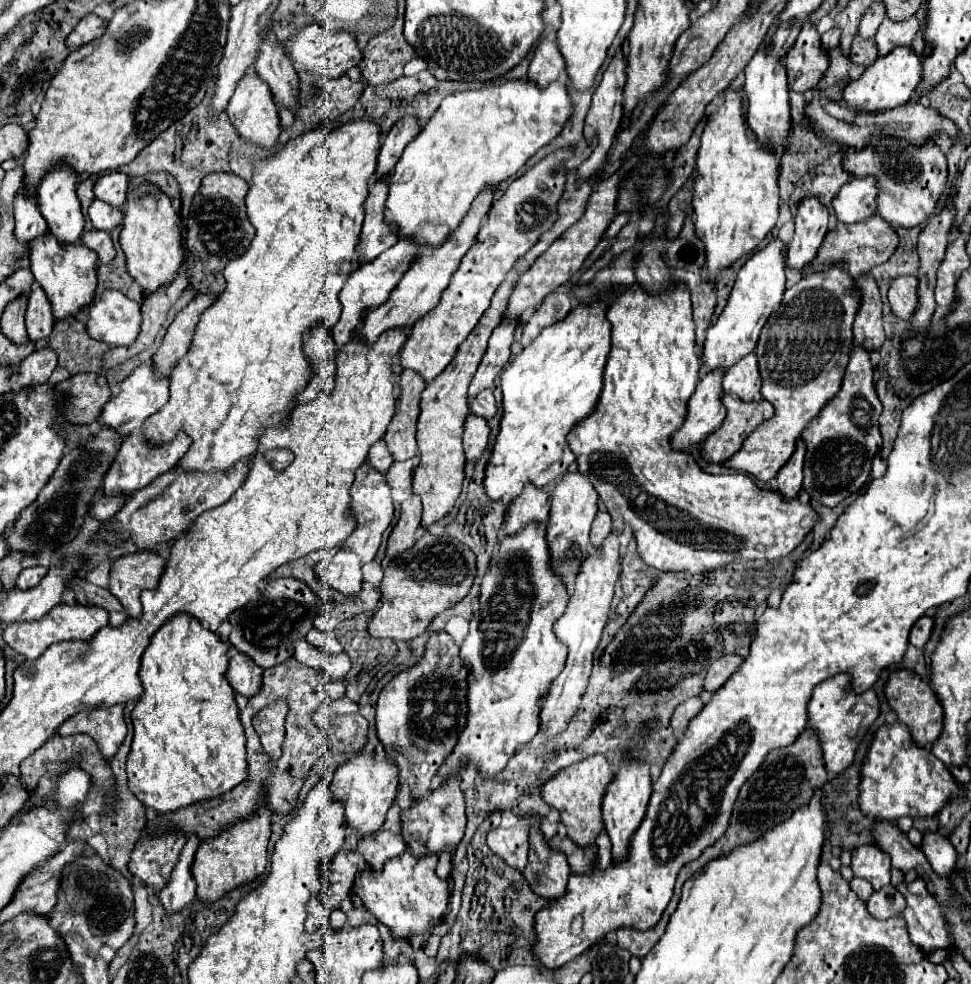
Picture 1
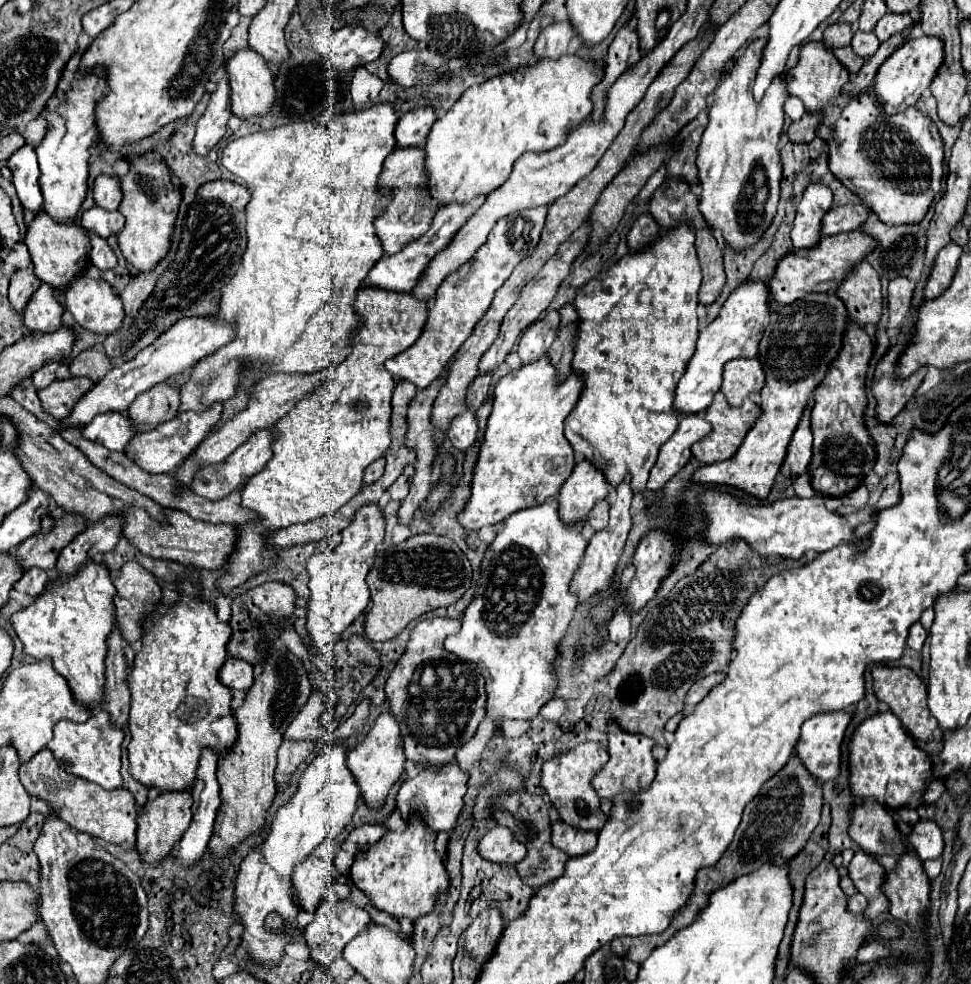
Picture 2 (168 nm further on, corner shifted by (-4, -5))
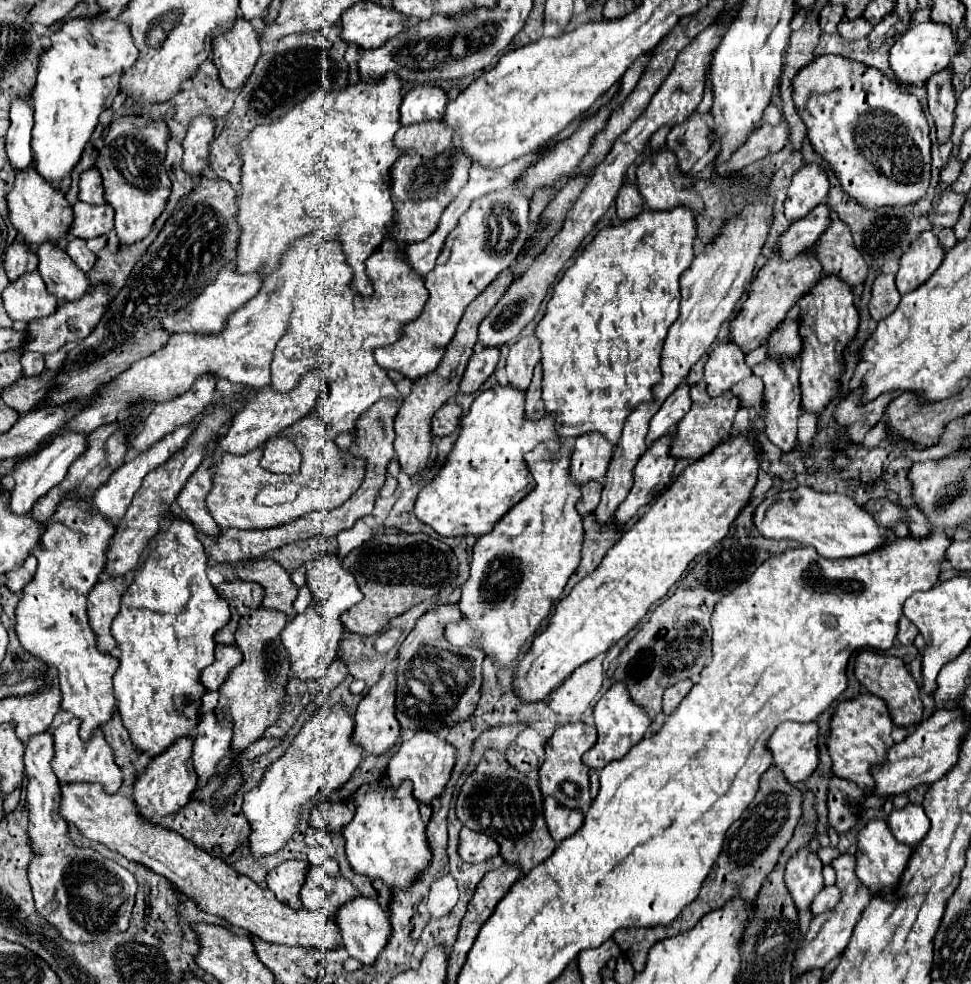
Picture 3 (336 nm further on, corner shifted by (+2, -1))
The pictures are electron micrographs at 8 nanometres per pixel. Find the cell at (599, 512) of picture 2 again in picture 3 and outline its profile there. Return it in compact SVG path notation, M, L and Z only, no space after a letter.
M593 481L593 483L583 485L583 497L581 497L581 501L577 503L577 511L579 511L581 517L585 517L585 515L589 515L589 513L595 513L597 505L599 505L599 497L601 497L599 487L601 487L599 481Z

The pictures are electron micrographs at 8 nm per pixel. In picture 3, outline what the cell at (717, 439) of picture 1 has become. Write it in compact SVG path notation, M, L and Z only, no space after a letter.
M697 381L691 387L691 401L693 401L693 405L691 405L689 413L677 425L675 439L673 439L673 445L671 445L671 455L697 461L699 457L711 453L713 447L717 447L723 439L729 437L735 415L739 411L739 399L731 391L713 399L713 397L707 395L707 385L703 381Z

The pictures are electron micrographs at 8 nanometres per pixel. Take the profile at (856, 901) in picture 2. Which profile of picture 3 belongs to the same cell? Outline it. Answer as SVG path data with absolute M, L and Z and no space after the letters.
M825 887L817 897L815 897L815 903L811 905L813 907L813 915L819 915L819 913L825 913L829 909L833 909L841 899L841 891L837 887Z

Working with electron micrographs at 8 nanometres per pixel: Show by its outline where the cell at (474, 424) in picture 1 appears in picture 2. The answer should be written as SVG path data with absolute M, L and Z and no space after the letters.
M465 409L461 415L457 415L457 419L453 419L447 437L451 441L451 445L459 451L465 451L469 445L475 443L477 437L477 419L475 413L471 409Z

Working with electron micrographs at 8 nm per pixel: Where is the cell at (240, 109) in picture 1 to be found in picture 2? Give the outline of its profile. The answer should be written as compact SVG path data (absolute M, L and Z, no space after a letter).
M251 47L239 49L227 63L225 63L227 75L229 75L229 87L231 87L231 111L233 115L241 119L249 119L253 115L265 115L265 111L271 109L275 99L275 87L273 87L273 73L269 71L265 59L253 51Z

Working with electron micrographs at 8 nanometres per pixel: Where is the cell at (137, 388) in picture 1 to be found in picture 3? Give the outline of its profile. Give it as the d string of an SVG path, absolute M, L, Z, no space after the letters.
M67 431L67 433L51 439L47 443L47 447L43 447L43 451L37 451L35 455L31 455L27 459L17 461L13 471L11 471L11 477L15 479L15 485L9 493L11 513L13 515L27 515L33 509L33 505L37 503L39 497L43 497L51 487L55 487L57 483L61 483L65 479L69 465L87 451L87 445L89 445L89 435L87 433Z

